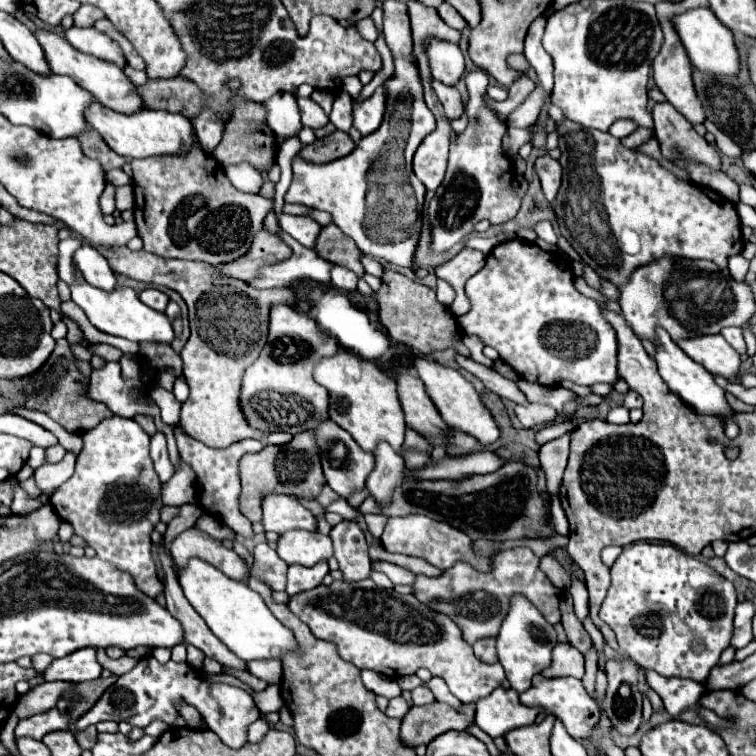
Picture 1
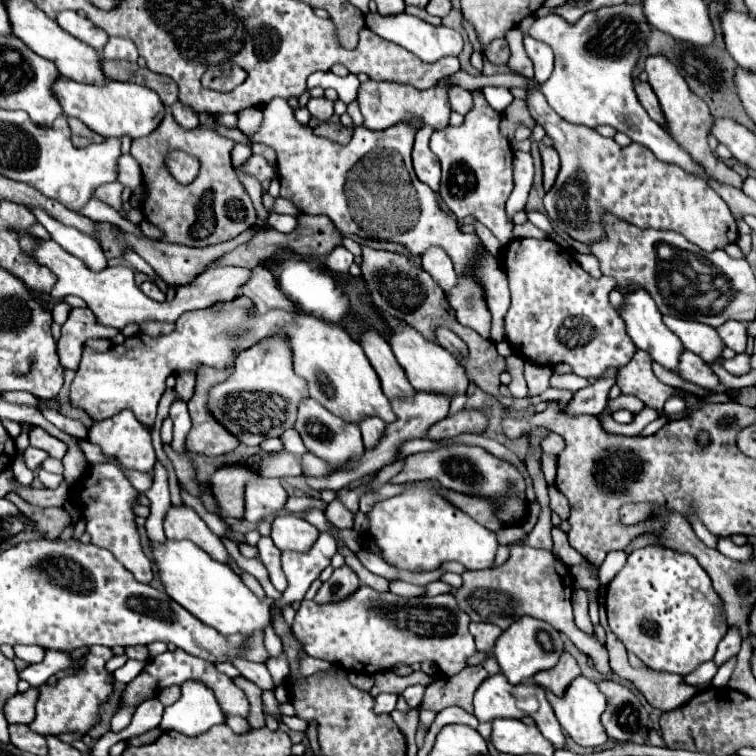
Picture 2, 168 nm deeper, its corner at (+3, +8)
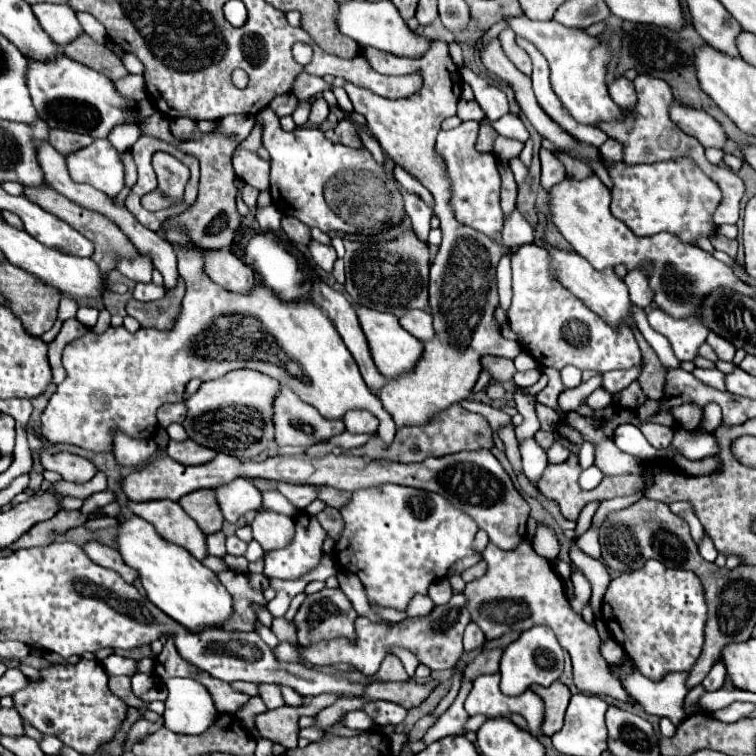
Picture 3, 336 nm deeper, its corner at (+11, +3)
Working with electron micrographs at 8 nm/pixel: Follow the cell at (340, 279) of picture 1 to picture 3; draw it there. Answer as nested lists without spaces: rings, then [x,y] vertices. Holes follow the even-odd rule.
[[[312,241],[310,245],[308,245],[308,249],[310,249],[310,255],[312,255],[312,259],[324,269],[324,271],[332,271],[332,265],[334,265],[334,261],[336,261],[336,251],[334,251],[334,247],[332,245],[322,245],[322,243],[318,243],[318,241]]]

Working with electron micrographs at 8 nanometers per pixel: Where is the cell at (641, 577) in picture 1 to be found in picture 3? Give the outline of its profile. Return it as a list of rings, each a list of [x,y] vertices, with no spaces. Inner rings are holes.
[[[648,561],[642,569],[620,573],[612,579],[602,601],[602,617],[612,637],[642,673],[650,679],[660,679],[670,671],[688,671],[702,651],[704,589],[692,571],[668,569],[660,561]]]

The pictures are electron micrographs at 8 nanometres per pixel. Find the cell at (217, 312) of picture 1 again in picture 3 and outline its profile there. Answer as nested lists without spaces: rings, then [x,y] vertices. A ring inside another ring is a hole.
[[[186,439],[182,443],[170,441],[166,453],[182,465],[204,465],[216,457],[216,451],[204,449],[202,445],[196,445],[192,439]]]

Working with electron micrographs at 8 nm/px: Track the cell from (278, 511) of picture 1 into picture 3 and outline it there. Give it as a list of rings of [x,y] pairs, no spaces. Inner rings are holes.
[[[244,477],[218,485],[214,493],[224,519],[230,523],[236,523],[248,511],[256,511],[262,507],[260,491],[254,487],[250,479],[244,479]]]

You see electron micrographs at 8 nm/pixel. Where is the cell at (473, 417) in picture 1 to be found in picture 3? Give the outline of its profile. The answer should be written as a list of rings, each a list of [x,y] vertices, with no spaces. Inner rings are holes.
[[[362,305],[356,307],[356,313],[358,313],[360,327],[366,335],[374,365],[378,367],[378,371],[384,377],[388,377],[388,379],[396,377],[396,375],[400,375],[400,373],[404,373],[404,371],[408,371],[416,365],[416,361],[422,357],[422,351],[424,351],[422,343],[416,337],[412,337],[408,331],[404,331],[402,325],[398,323],[398,319],[392,313],[374,311],[374,309],[368,309],[368,307],[362,307]]]

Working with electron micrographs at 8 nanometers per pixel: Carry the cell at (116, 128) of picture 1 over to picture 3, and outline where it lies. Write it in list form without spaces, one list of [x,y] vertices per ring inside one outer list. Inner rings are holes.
[[[58,53],[50,61],[28,59],[26,85],[36,107],[38,119],[46,121],[50,129],[66,129],[74,133],[86,133],[94,139],[106,137],[116,125],[128,121],[134,113],[134,103],[120,97],[114,83],[108,77],[84,67],[82,63]]]

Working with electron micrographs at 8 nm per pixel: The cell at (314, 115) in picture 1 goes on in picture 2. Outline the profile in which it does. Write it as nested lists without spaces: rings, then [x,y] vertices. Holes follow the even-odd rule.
[[[322,96],[322,98],[310,98],[308,104],[306,104],[306,108],[310,110],[310,114],[312,114],[314,118],[318,118],[318,120],[328,120],[328,118],[334,114],[332,104],[334,104],[334,102],[330,102],[328,98]]]

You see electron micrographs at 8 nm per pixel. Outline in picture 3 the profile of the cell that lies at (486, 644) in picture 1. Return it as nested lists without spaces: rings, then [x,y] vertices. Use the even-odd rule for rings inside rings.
[[[470,623],[464,631],[464,651],[480,649],[484,643],[486,643],[486,637],[484,637],[482,629],[476,623]]]

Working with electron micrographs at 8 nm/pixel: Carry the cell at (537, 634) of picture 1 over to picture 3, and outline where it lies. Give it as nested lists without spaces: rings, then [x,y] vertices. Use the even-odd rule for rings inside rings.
[[[532,627],[524,631],[518,641],[510,643],[504,649],[504,657],[500,661],[500,675],[502,675],[500,689],[506,695],[520,695],[534,683],[550,687],[554,681],[560,679],[562,671],[564,671],[564,653],[554,633],[548,627]]]

